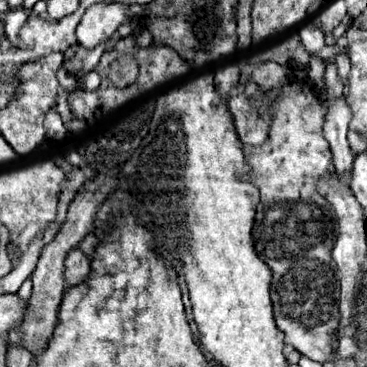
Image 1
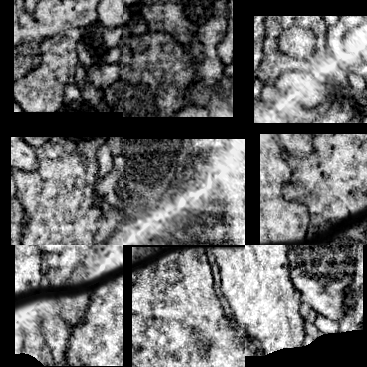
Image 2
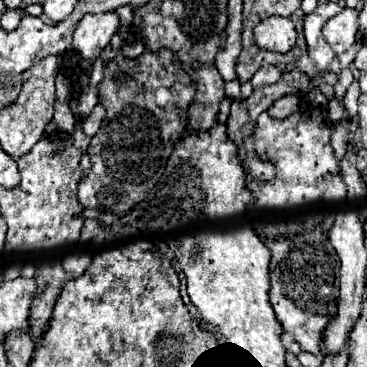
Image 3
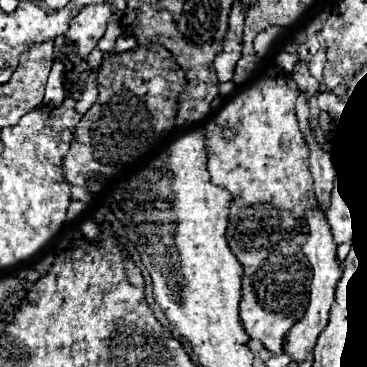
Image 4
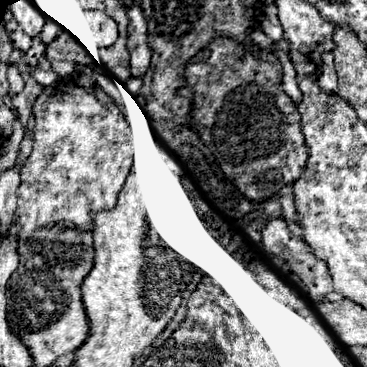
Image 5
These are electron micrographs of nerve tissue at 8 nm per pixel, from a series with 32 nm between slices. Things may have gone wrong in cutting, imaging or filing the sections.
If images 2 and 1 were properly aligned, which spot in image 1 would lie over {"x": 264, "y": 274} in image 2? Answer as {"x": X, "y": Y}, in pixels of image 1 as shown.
{"x": 248, "y": 314}

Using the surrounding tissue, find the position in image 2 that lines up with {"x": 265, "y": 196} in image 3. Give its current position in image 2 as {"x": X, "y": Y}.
{"x": 299, "y": 170}

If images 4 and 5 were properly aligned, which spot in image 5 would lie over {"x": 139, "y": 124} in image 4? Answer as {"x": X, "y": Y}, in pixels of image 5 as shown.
{"x": 232, "y": 114}

